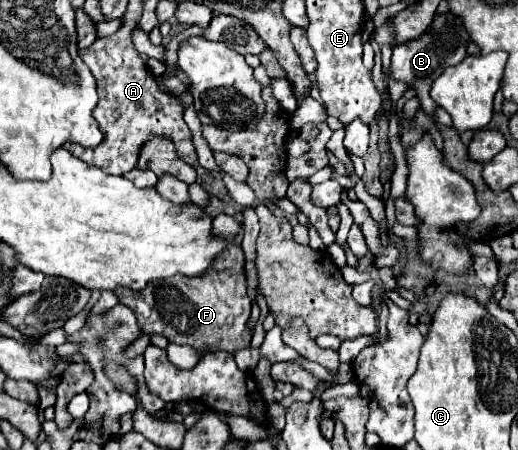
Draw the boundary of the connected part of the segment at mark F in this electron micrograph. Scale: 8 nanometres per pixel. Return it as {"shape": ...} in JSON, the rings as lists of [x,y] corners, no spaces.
{"shape":[[[217,215],[213,231],[229,237],[229,247],[215,259],[215,267],[205,275],[175,275],[171,279],[151,281],[143,291],[131,291],[125,287],[115,291],[119,301],[137,315],[137,323],[143,333],[161,333],[169,343],[195,347],[203,355],[211,351],[235,353],[249,347],[253,337],[253,327],[249,327],[251,299],[247,295],[247,281],[243,275],[245,259],[241,247],[231,243],[231,237],[239,231],[239,223],[231,215]]]}

